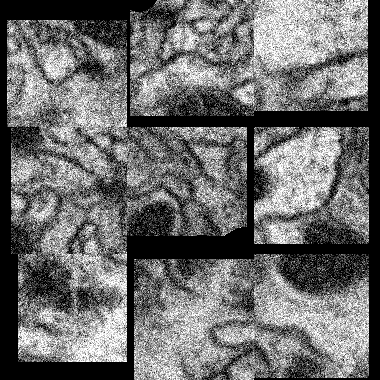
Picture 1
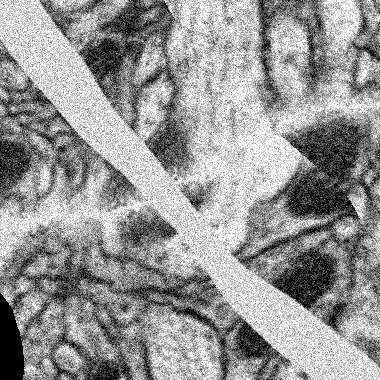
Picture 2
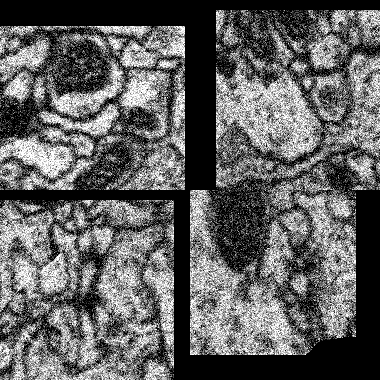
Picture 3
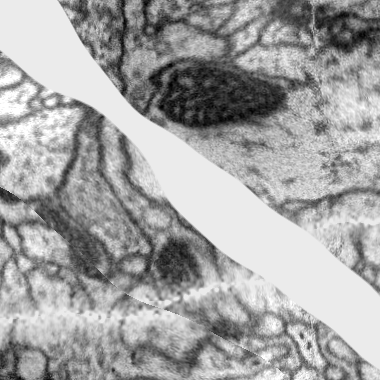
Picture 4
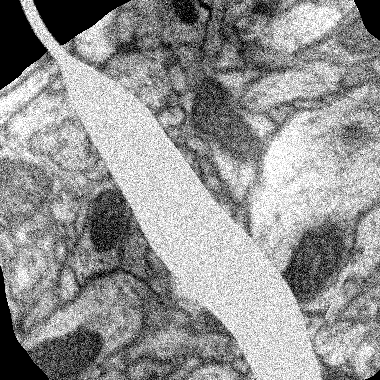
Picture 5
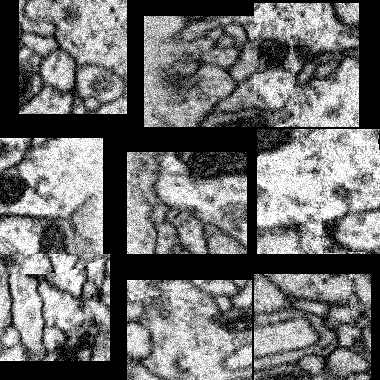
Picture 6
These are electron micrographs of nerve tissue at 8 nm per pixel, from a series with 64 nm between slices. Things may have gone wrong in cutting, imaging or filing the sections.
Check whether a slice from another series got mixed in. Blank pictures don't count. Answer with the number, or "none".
none

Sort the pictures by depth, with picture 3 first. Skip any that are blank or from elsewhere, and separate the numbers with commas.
3, 6, 4, 1, 2, 5

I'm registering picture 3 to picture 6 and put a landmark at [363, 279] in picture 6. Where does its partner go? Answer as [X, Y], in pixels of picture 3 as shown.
[117, 352]

